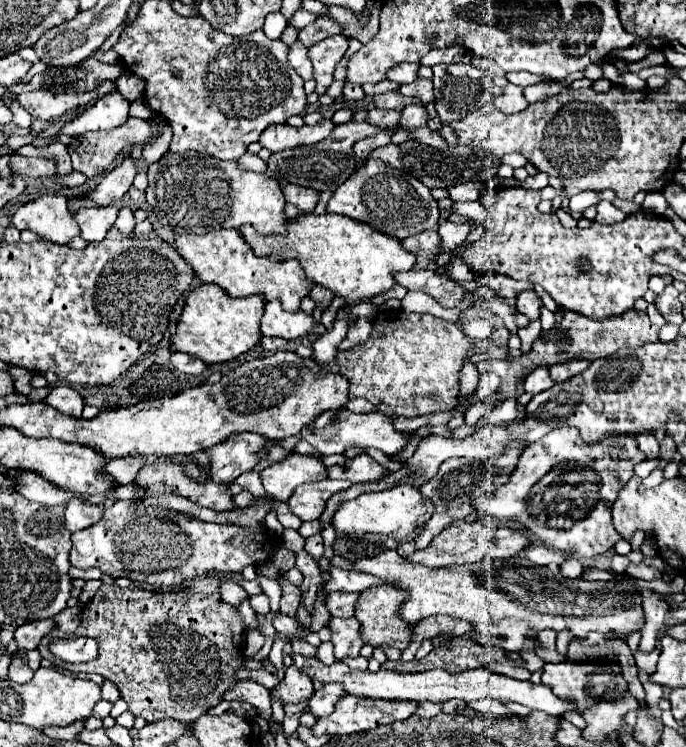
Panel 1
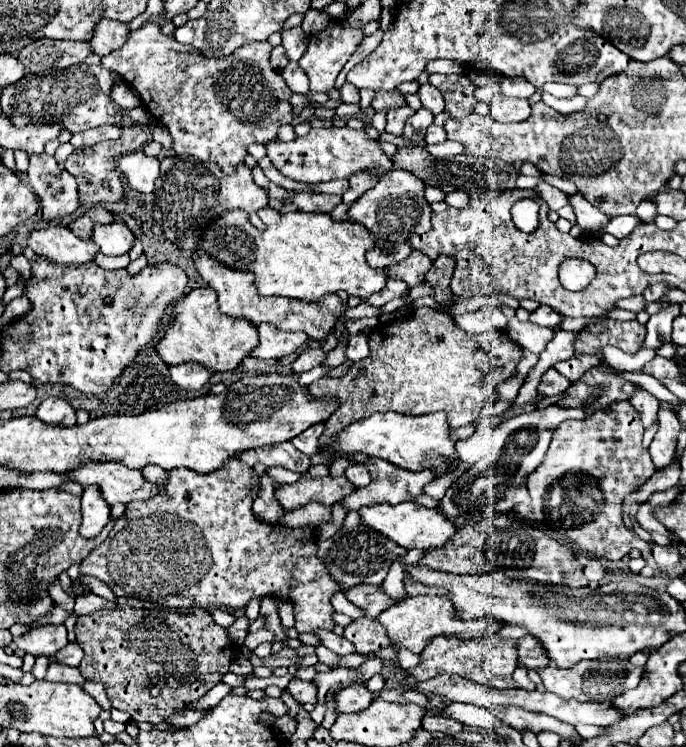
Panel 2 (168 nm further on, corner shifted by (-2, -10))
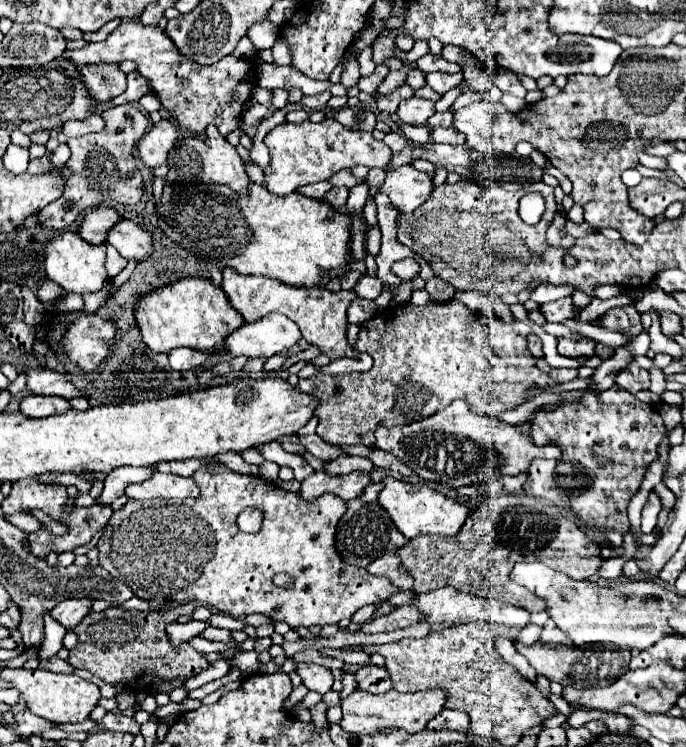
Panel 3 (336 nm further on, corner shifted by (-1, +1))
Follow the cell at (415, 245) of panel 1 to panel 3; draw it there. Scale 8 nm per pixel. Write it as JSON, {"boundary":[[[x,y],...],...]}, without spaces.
{"boundary":[[[405,258],[405,260],[399,260],[391,266],[393,274],[401,280],[413,280],[419,276],[419,264],[415,258]]]}

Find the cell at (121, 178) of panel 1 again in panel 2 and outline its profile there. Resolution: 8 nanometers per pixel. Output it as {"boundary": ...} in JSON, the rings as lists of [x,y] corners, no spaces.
{"boundary":[[[142,151],[122,155],[118,161],[118,167],[124,175],[124,183],[140,193],[152,193],[154,183],[160,175],[160,161],[154,157],[146,157]]]}

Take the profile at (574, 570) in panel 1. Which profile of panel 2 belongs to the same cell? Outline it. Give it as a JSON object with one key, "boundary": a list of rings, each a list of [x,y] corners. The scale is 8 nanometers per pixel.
{"boundary":[[[590,561],[583,570],[586,579],[590,579],[590,581],[600,581],[604,571],[606,571],[606,569],[604,569],[604,565],[602,565],[600,561]]]}

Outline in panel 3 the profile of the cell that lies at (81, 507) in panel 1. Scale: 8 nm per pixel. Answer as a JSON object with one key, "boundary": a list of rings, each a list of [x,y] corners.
{"boundary":[[[115,468],[113,472],[107,474],[107,480],[103,484],[105,486],[103,494],[97,502],[111,504],[113,500],[125,494],[127,484],[141,484],[143,480],[149,480],[151,472],[155,472],[155,468]]]}

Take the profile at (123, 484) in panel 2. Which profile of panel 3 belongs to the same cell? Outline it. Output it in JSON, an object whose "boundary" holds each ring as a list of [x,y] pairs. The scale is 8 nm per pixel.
{"boundary":[[[155,472],[151,480],[143,484],[131,484],[125,494],[133,500],[153,500],[153,498],[195,498],[199,496],[199,488],[193,478],[181,478],[175,474]]]}

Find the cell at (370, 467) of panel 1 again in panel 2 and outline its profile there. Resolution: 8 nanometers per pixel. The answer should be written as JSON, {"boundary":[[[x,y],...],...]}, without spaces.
{"boundary":[[[362,463],[350,465],[344,475],[346,475],[346,479],[348,479],[354,487],[366,487],[366,485],[368,485],[368,467],[364,467]]]}

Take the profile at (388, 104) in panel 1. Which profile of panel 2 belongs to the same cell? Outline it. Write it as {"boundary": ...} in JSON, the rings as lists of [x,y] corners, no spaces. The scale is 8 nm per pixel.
{"boundary":[[[394,89],[394,91],[376,91],[376,97],[372,101],[372,107],[376,111],[384,111],[384,113],[388,113],[390,109],[404,107],[404,105],[406,105],[406,101],[404,101],[404,97],[398,89]]]}

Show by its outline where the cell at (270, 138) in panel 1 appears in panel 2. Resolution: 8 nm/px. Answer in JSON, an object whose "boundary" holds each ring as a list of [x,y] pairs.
{"boundary":[[[330,127],[330,129],[312,129],[306,137],[298,137],[294,141],[272,141],[266,143],[266,151],[270,161],[276,165],[280,173],[294,181],[302,183],[320,183],[340,177],[350,177],[366,167],[376,169],[376,175],[382,177],[392,169],[392,161],[382,153],[378,143],[370,139],[364,131],[356,131],[350,127]]]}

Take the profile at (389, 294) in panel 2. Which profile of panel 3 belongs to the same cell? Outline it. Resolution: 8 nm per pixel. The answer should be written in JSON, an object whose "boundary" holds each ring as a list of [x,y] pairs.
{"boundary":[[[361,276],[359,282],[355,284],[355,294],[359,298],[367,298],[367,300],[375,300],[381,294],[381,280],[379,278],[369,278],[369,276]]]}

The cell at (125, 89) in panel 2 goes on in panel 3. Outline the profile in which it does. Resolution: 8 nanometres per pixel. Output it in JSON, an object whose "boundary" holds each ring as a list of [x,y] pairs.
{"boundary":[[[85,64],[79,78],[87,84],[87,94],[99,102],[113,100],[127,88],[127,74],[119,70],[119,64]]]}

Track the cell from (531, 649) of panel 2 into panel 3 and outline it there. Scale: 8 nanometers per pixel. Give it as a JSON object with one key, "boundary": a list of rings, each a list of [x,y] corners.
{"boundary":[[[549,619],[542,627],[541,638],[539,642],[551,645],[573,645],[572,640],[559,628],[557,628],[555,623],[551,619]]]}

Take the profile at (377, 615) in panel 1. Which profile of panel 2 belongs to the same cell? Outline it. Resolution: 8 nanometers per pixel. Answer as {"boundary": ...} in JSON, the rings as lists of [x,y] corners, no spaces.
{"boundary":[[[418,595],[418,597],[404,597],[392,607],[384,609],[378,615],[380,625],[386,629],[386,635],[392,645],[404,647],[412,653],[422,653],[424,647],[438,635],[458,635],[458,637],[482,637],[482,635],[492,635],[500,629],[500,623],[494,623],[492,619],[474,619],[474,621],[460,621],[452,613],[452,603],[448,597],[438,597],[438,595]]]}

